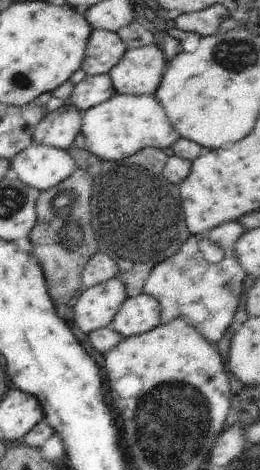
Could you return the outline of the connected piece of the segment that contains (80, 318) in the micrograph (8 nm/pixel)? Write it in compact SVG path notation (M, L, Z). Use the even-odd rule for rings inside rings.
M118 276L84 290L73 306L75 325L87 334L103 328L112 321L126 298L124 282Z

